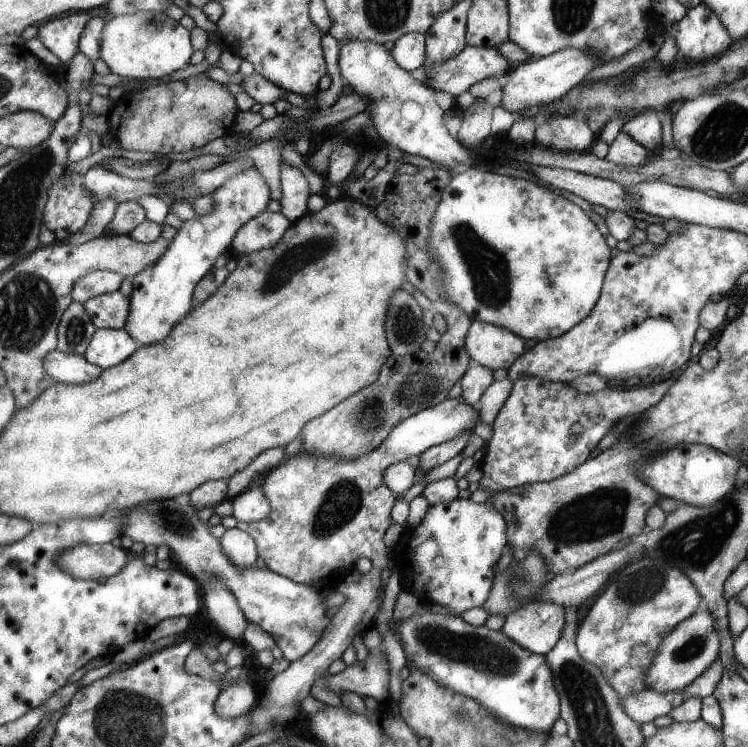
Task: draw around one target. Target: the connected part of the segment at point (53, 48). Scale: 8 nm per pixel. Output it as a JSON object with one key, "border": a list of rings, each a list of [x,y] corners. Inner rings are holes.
{"border":[[[88,11],[58,16],[38,27],[37,38],[52,54],[60,58],[62,64],[67,65],[78,54],[79,40],[90,20]]]}

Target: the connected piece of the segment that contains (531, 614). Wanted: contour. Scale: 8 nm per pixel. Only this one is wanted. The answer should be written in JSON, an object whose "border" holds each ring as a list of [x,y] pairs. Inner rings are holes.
{"border":[[[530,601],[505,618],[500,631],[530,652],[545,656],[559,642],[567,624],[566,608],[542,601]]]}

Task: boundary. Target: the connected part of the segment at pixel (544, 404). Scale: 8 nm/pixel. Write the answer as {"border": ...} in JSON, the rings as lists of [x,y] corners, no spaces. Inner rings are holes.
{"border":[[[529,376],[513,382],[510,396],[498,411],[485,454],[479,466],[483,472],[480,488],[492,492],[528,483],[551,482],[586,463],[590,452],[620,418],[638,415],[664,399],[678,382],[678,376],[654,381],[650,386],[630,390],[606,387],[596,394],[580,394],[572,385]]]}

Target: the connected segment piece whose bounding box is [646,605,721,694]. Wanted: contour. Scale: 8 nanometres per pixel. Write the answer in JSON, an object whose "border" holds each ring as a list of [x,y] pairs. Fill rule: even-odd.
{"border":[[[702,605],[694,615],[684,619],[664,638],[653,666],[649,669],[647,688],[664,694],[682,691],[719,658],[720,648],[721,640],[717,633],[716,620],[710,610]]]}

